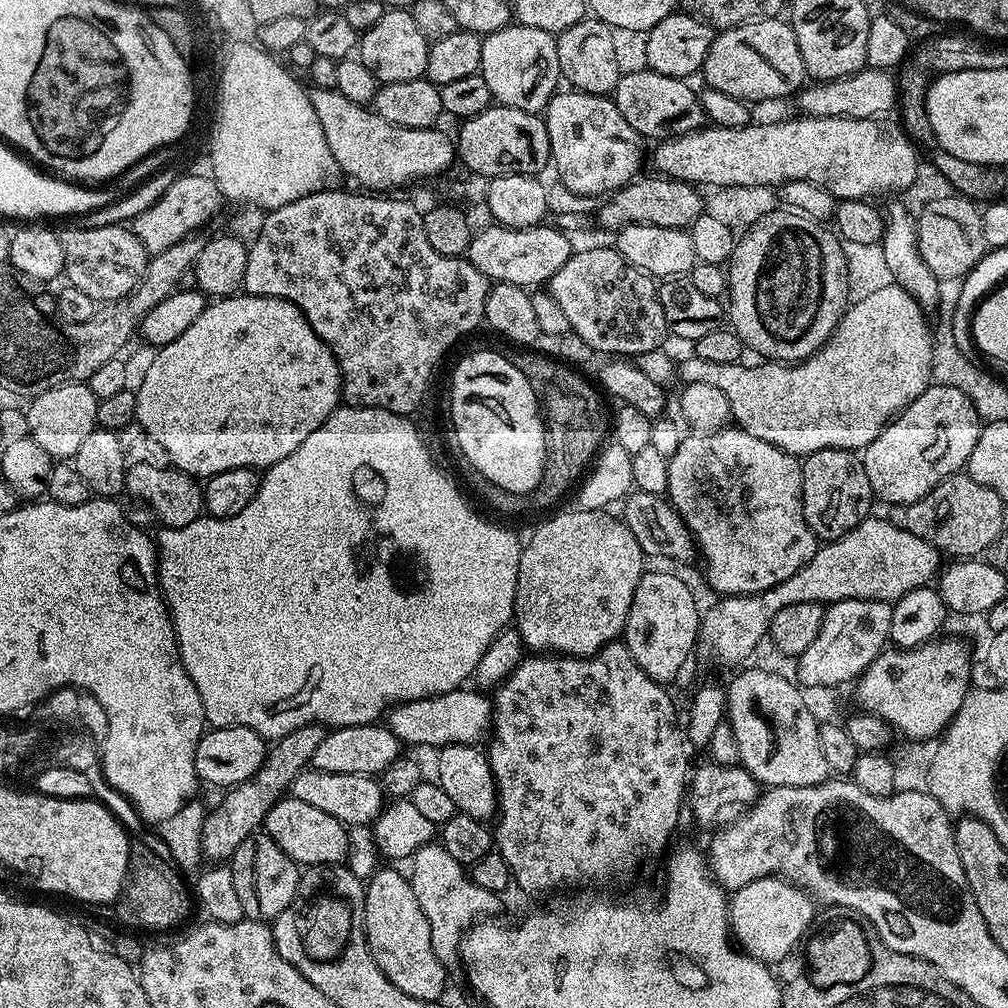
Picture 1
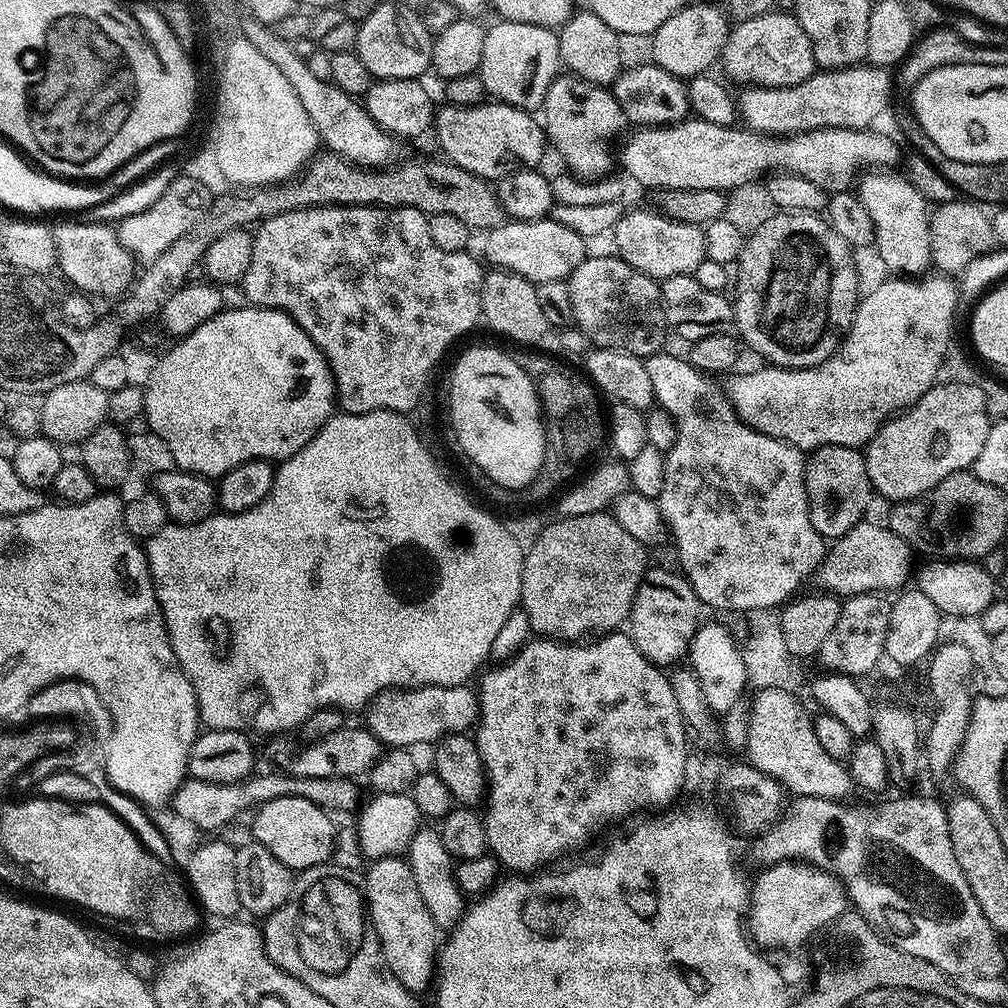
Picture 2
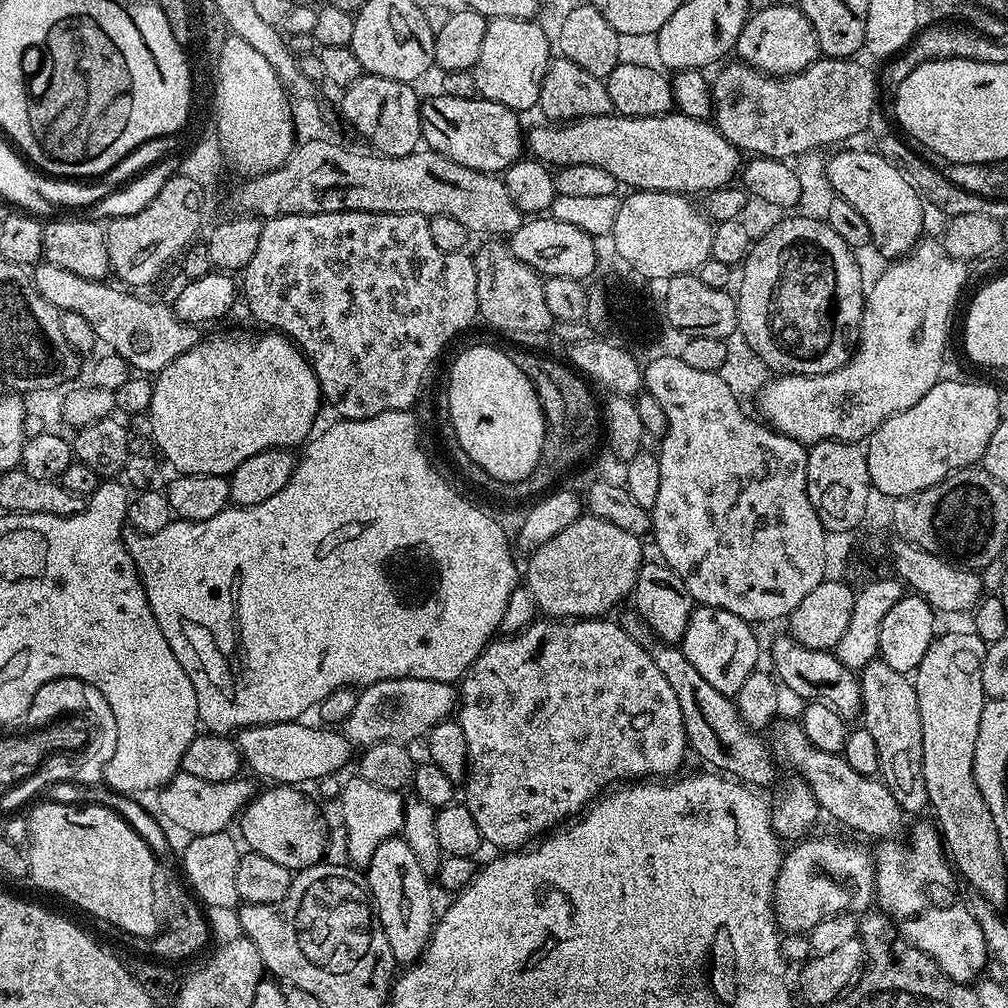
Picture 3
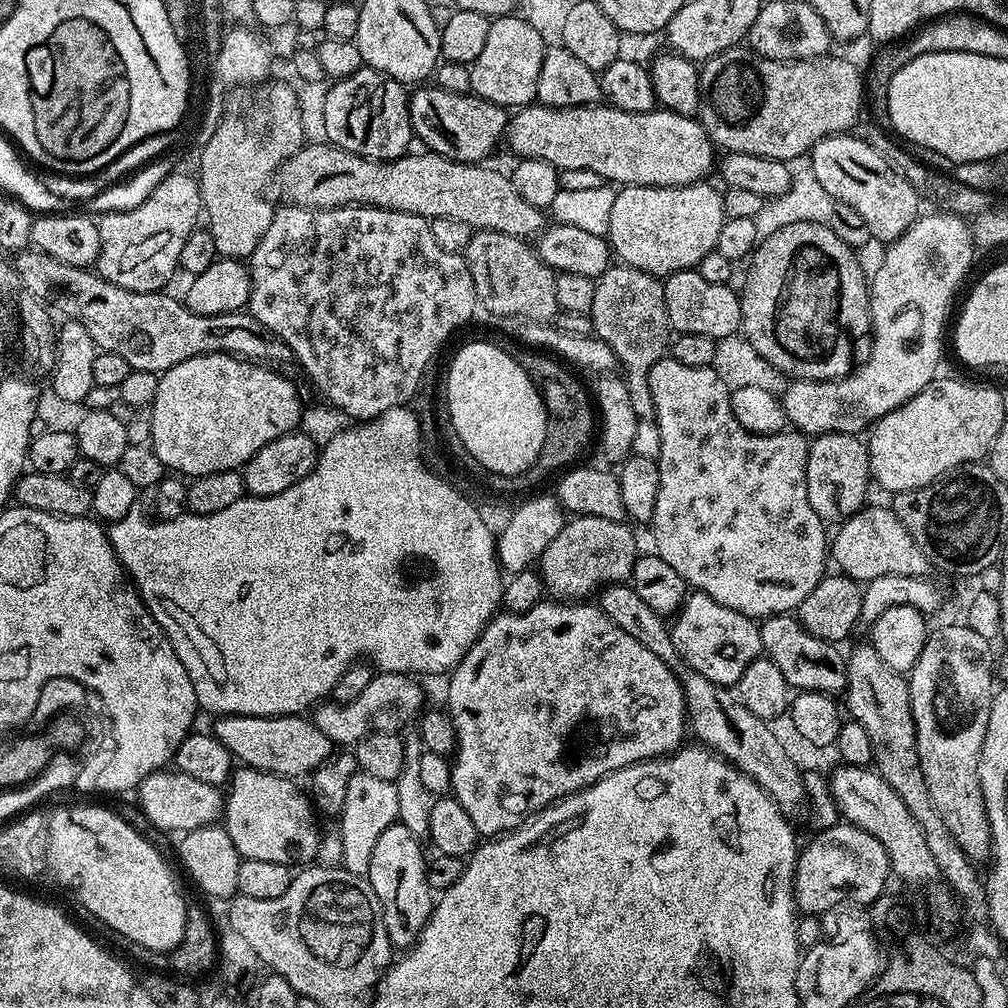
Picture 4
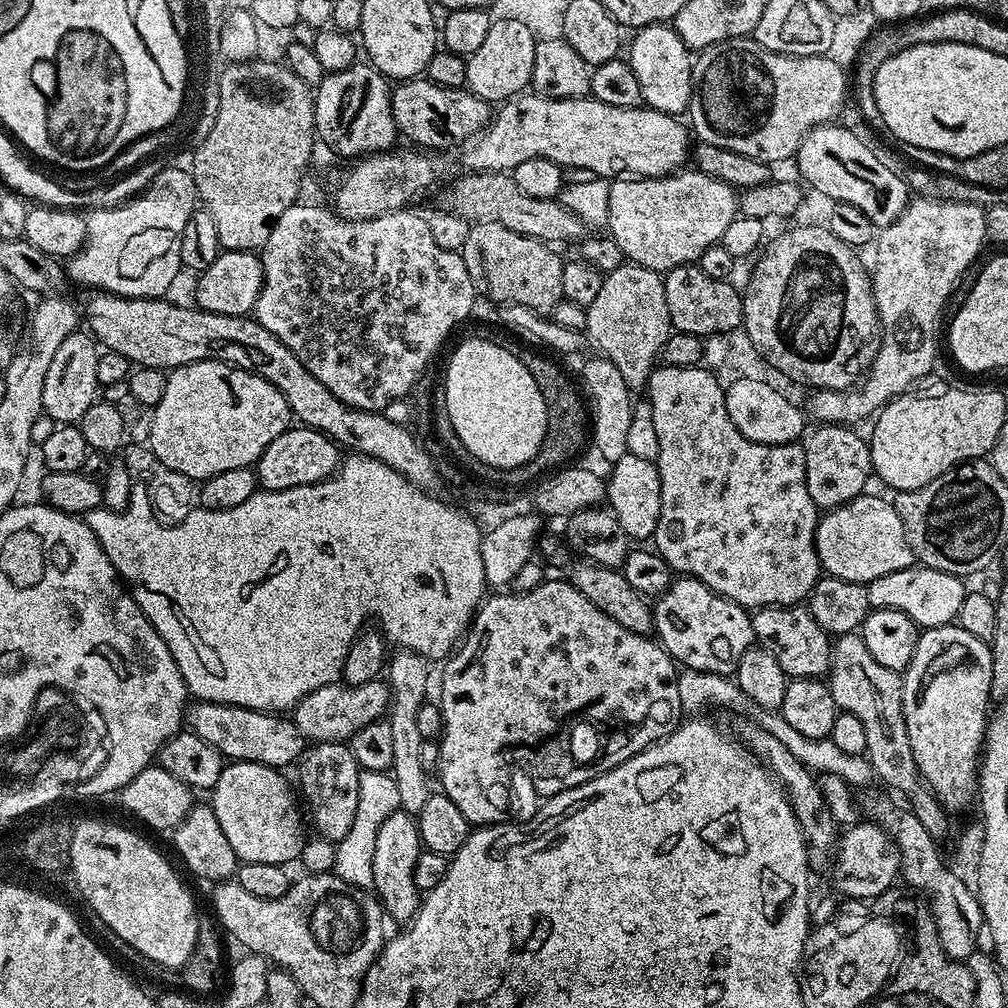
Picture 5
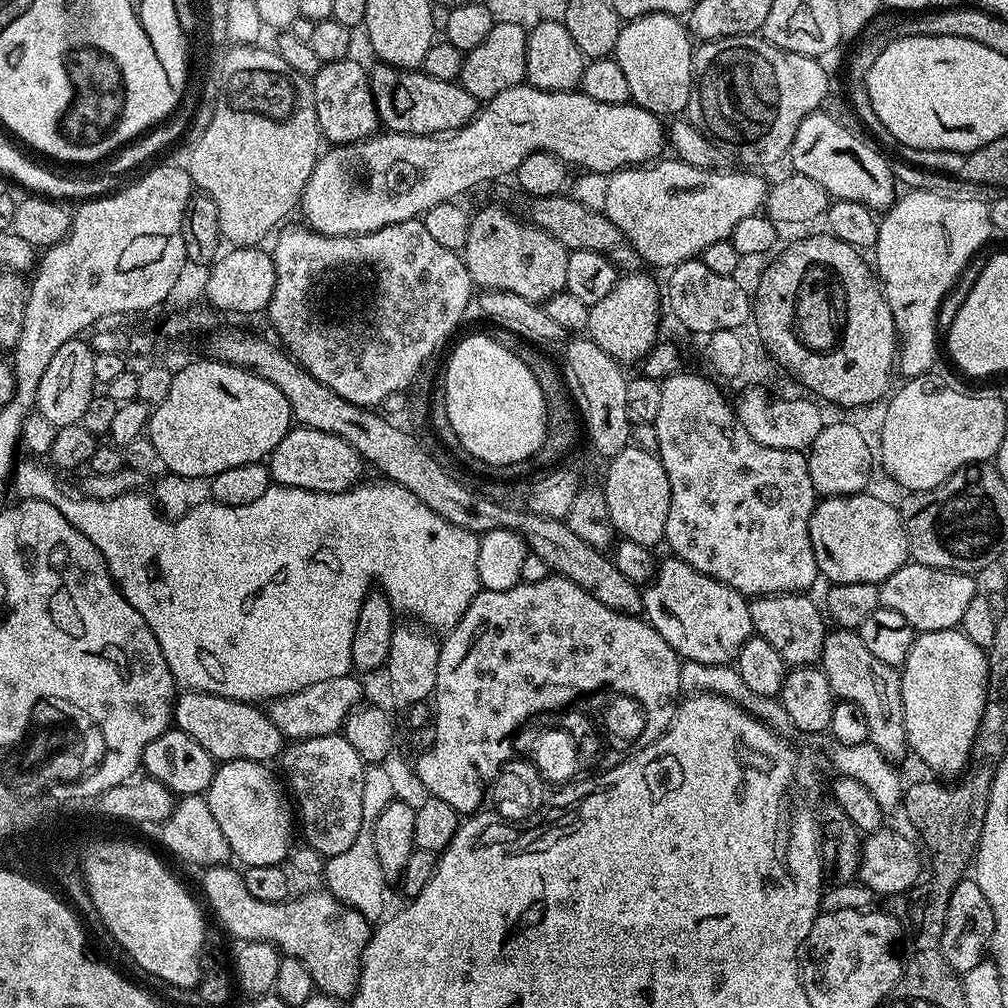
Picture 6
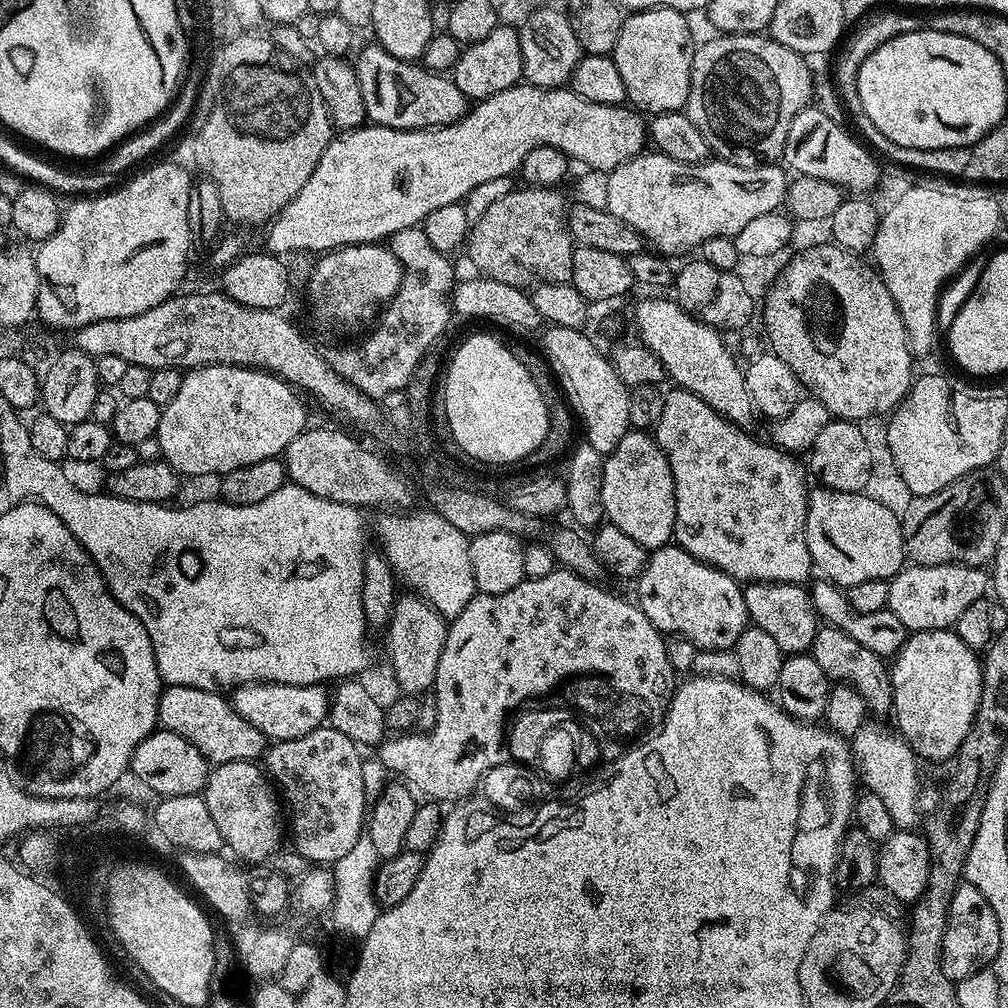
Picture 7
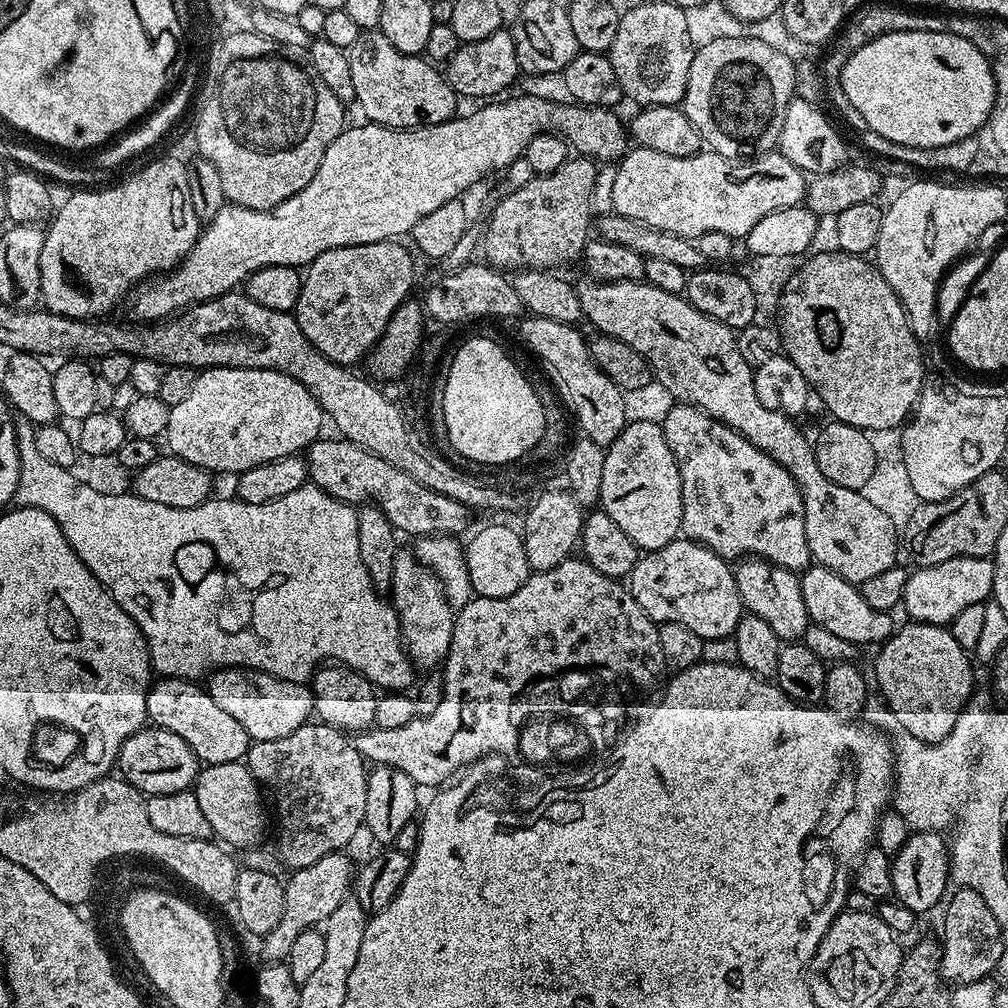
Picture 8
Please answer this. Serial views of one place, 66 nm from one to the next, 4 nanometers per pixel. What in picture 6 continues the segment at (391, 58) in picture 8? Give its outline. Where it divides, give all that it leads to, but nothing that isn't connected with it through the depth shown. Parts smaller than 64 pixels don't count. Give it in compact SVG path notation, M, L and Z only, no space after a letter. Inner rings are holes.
M377 63L371 69L372 93L376 113L385 129L404 132L408 136L438 136L457 132L476 116L478 101L456 82L430 78L423 70L400 70L391 64Z

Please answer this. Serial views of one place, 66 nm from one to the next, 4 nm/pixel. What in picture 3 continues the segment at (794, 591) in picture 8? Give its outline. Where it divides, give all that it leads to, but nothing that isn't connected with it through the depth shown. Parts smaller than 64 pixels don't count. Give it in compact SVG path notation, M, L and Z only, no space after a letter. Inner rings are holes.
M783 635L772 644L772 665L770 668L777 681L787 691L789 688L794 695L801 696L801 701L817 700L830 706L830 710L838 710L838 714L842 714L846 718L859 717L863 706L859 675L853 669L847 668L836 657L835 651L810 650L806 646L796 643L791 635Z

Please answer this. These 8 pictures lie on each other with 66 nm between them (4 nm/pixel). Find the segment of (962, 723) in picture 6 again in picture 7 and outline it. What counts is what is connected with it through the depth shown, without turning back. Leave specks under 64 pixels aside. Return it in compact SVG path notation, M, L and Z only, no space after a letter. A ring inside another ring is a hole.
M955 631L913 632L891 661L890 673L893 690L891 711L896 714L895 727L899 735L907 740L917 757L951 761L976 720L984 681L981 657L970 646L966 646L966 642L962 642Z

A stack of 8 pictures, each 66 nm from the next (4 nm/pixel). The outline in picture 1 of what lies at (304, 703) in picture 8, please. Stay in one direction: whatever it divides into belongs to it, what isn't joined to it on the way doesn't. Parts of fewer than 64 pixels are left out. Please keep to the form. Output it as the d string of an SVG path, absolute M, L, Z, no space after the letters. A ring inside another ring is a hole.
M461 686L437 696L408 700L388 709L386 726L406 746L425 744L431 750L439 750L448 744L479 745L489 735L492 726L493 701L484 696L487 695L483 691Z

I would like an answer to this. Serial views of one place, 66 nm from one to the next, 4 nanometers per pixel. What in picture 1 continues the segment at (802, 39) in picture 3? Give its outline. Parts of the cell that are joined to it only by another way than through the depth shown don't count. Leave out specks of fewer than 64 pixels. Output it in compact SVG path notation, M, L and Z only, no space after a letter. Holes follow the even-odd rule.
M784 18L755 20L737 28L717 31L712 37L712 45L704 59L703 76L705 80L703 83L707 87L722 90L722 94L730 94L730 98L738 98L745 102L780 100L783 96L792 95L795 97L806 84L802 50L798 50L798 38L794 34L791 23Z

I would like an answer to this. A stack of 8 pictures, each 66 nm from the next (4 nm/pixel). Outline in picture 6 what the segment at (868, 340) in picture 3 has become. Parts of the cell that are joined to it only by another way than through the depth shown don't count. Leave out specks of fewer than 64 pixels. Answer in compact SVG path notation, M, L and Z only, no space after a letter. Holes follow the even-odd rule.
M905 191L903 195L897 199L896 203L883 213L880 220L880 229L878 230L878 238L876 239L876 247L874 255L876 255L876 264L874 260L874 272L878 277L881 289L886 298L886 302L890 306L890 314L894 318L894 326L896 327L896 339L898 341L898 372L901 377L911 378L914 376L923 376L933 371L936 359L936 336L938 337L938 329L936 327L936 315L940 309L940 303L944 300L944 295L956 285L956 279L960 277L960 272L968 263L972 261L972 257L981 251L980 248L988 240L988 235L993 235L992 214L987 203L982 201L962 201L961 199L953 199L943 197L940 192L923 192L923 191Z

